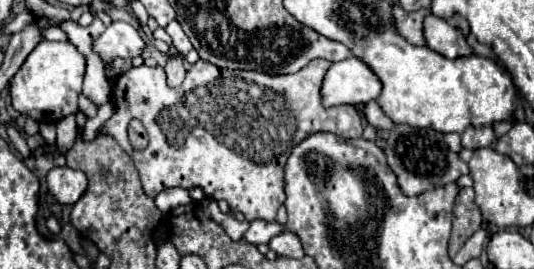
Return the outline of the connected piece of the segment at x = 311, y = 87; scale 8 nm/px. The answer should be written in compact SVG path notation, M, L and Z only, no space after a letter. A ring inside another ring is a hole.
M315 58L309 66L301 68L297 74L265 74L257 70L227 70L217 68L205 60L197 60L187 72L185 82L171 88L161 66L137 66L119 74L113 84L113 116L101 126L101 134L111 136L117 144L133 158L135 168L141 176L143 190L147 196L155 198L161 190L181 186L199 186L205 196L213 200L225 200L231 210L243 212L249 222L265 220L275 222L279 206L285 202L283 192L283 166L291 150L313 132L333 132L339 138L361 138L363 120L355 106L331 106L325 108L321 102L321 82L329 70L331 62ZM133 118L139 118L149 134L149 146L135 150L127 138L127 126Z

